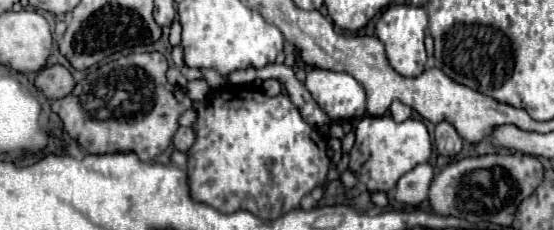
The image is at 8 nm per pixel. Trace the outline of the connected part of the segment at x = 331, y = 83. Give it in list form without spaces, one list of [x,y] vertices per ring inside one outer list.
[[[312,69],[304,85],[320,109],[332,119],[360,119],[366,115],[366,91],[348,73]]]

